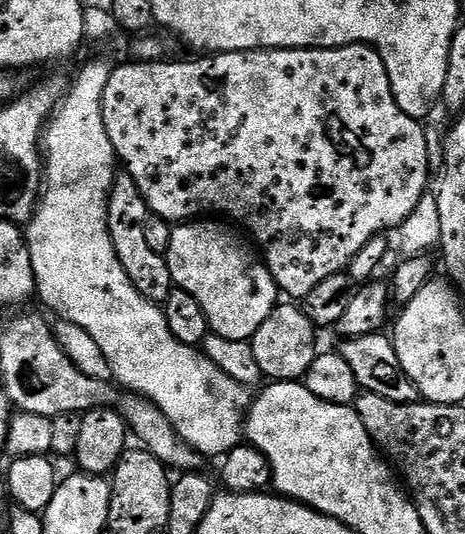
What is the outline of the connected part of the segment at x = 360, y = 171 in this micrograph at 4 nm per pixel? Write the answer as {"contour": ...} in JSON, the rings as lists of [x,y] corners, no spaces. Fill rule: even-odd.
{"contour":[[[345,45],[335,49],[249,49],[243,53],[215,53],[213,55],[202,55],[199,58],[199,61],[170,62],[166,62],[166,59],[159,59],[153,63],[122,65],[119,69],[117,66],[111,68],[108,87],[104,87],[104,99],[102,100],[104,131],[108,131],[108,139],[112,139],[115,158],[121,164],[123,161],[126,164],[123,165],[125,172],[130,173],[132,179],[136,179],[136,187],[140,187],[140,195],[146,200],[146,206],[149,207],[153,216],[162,217],[165,221],[171,223],[185,223],[205,218],[207,215],[217,215],[219,218],[231,217],[232,220],[239,221],[248,232],[254,233],[259,247],[262,248],[263,254],[261,253],[261,256],[264,258],[266,269],[272,275],[272,279],[278,285],[279,290],[285,296],[286,293],[290,296],[287,298],[301,299],[308,295],[308,291],[312,291],[312,287],[316,287],[316,283],[324,283],[324,279],[328,279],[328,275],[343,272],[349,266],[350,260],[358,254],[360,247],[364,247],[364,243],[368,243],[368,239],[385,234],[387,232],[385,229],[397,230],[412,215],[412,211],[416,210],[416,205],[420,203],[421,197],[428,191],[429,185],[426,184],[429,183],[430,176],[432,176],[432,170],[429,167],[428,144],[425,143],[425,128],[419,122],[413,121],[408,115],[404,115],[404,111],[400,111],[400,107],[392,95],[392,83],[388,79],[388,71],[384,67],[380,55],[371,46]]]}

